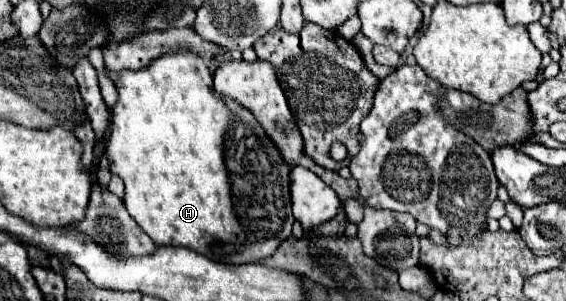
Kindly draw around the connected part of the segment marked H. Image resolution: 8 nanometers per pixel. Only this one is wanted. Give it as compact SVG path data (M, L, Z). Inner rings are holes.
M188 51L170 53L140 71L120 73L116 87L120 97L112 109L106 155L110 171L126 183L124 205L144 233L160 247L194 247L208 259L230 265L258 263L274 255L278 245L292 235L292 167L284 163L248 109L216 95L204 61Z

